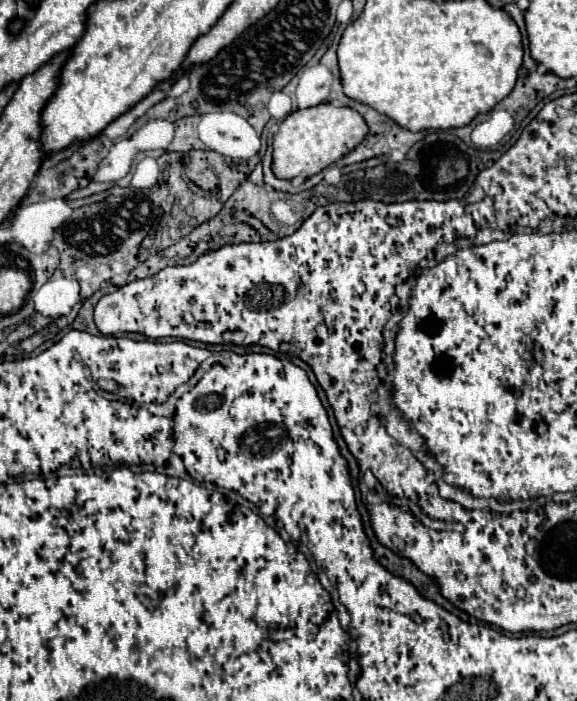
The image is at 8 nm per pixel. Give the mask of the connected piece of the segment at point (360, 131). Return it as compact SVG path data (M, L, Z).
M324 102L306 110L296 110L286 116L286 120L280 124L280 132L272 140L272 172L276 178L284 180L292 180L300 176L300 172L302 176L310 178L356 148L366 134L368 126L364 124L364 118L348 106L330 106Z

